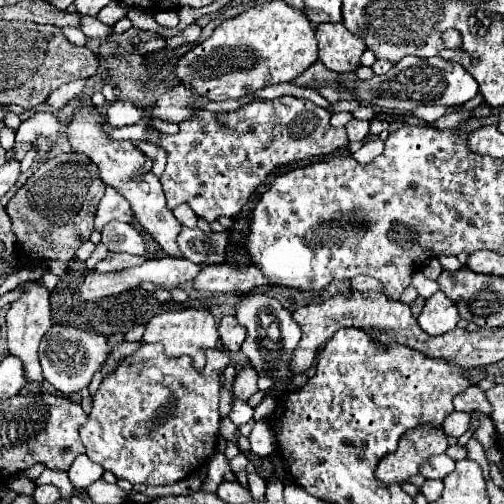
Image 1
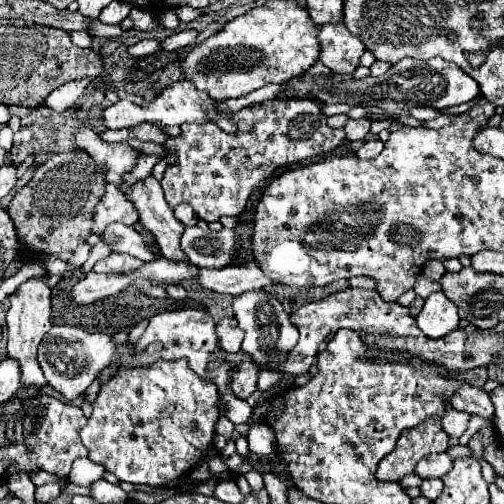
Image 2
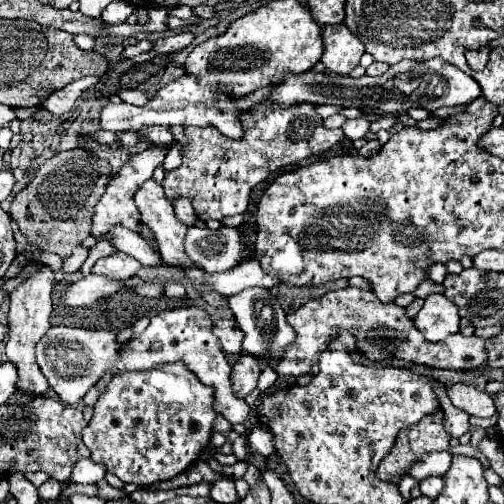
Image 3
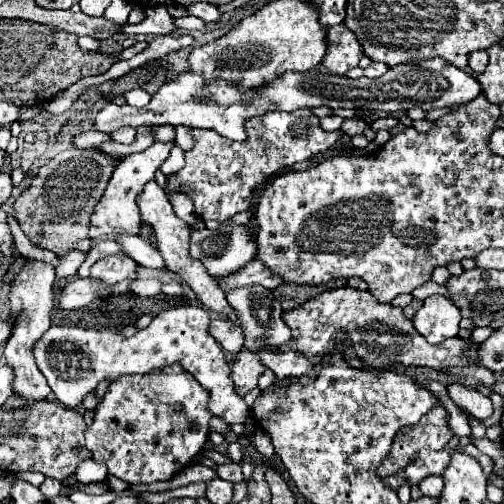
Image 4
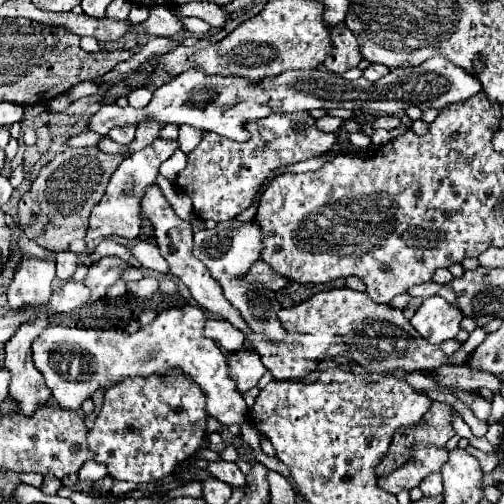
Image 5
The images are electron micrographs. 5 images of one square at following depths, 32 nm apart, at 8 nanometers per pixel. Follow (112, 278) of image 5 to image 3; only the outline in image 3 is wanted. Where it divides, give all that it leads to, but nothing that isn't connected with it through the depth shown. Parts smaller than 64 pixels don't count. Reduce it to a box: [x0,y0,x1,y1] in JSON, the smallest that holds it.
[92,254,142,278]

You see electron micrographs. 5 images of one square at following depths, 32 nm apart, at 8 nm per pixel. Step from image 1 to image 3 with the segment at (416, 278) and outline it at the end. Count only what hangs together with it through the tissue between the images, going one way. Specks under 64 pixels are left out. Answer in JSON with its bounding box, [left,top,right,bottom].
[414,280,444,298]

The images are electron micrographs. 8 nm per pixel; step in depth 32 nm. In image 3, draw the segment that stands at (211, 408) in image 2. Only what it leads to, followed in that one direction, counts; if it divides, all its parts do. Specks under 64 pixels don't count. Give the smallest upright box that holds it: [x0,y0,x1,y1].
[82,362,216,486]

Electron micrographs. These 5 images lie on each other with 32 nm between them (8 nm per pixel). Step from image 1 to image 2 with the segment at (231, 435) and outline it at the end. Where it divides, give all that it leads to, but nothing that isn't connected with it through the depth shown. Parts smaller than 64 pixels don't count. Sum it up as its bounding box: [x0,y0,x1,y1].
[216,416,235,439]

